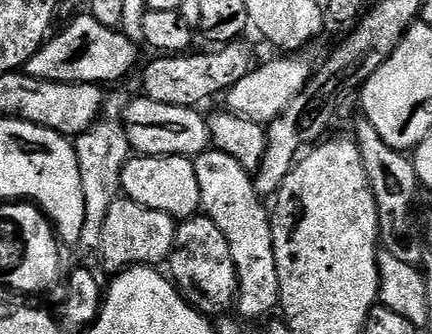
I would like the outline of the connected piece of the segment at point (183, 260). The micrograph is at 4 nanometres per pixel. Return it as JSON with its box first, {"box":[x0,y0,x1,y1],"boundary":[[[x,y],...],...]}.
{"box":[169,216,239,316],"boundary":[[[196,216],[180,221],[175,227],[175,243],[169,259],[169,277],[176,290],[191,303],[195,309],[208,316],[216,316],[222,310],[236,305],[239,296],[239,281],[237,280],[237,264],[233,264],[233,252],[229,252],[229,240],[225,240],[225,232],[213,224],[206,216]]]}

